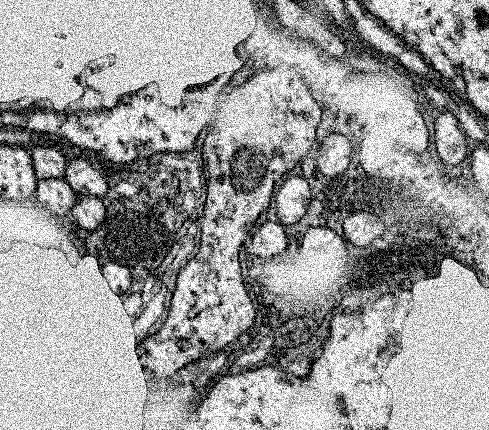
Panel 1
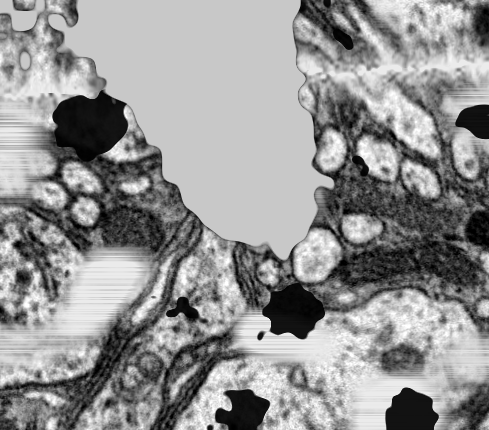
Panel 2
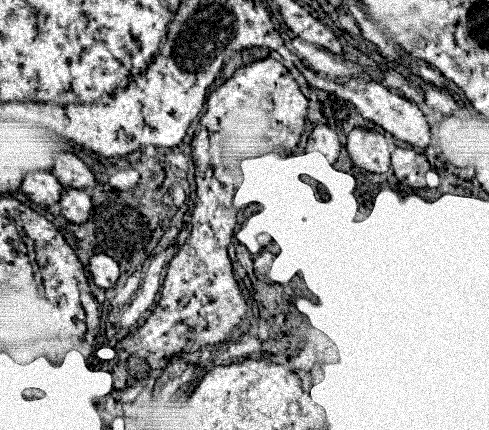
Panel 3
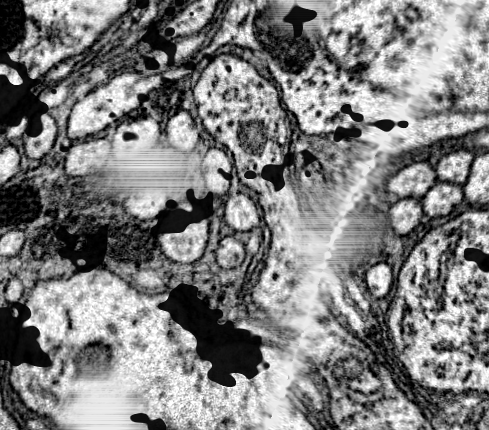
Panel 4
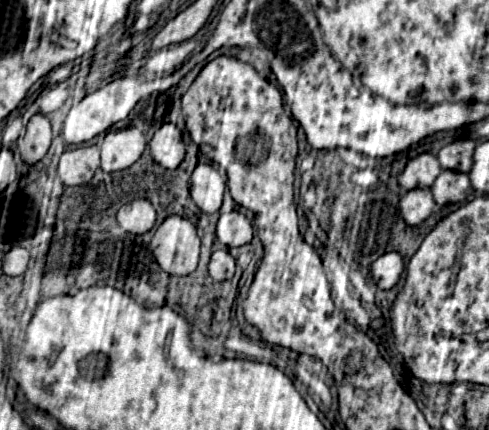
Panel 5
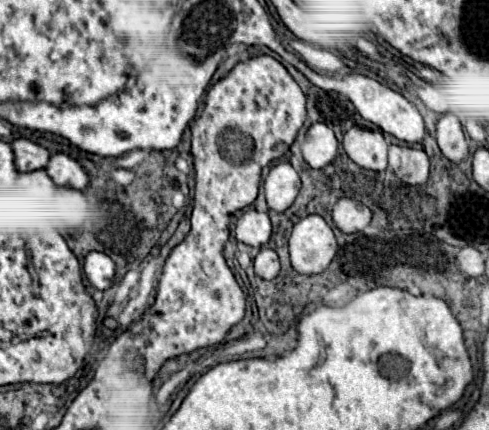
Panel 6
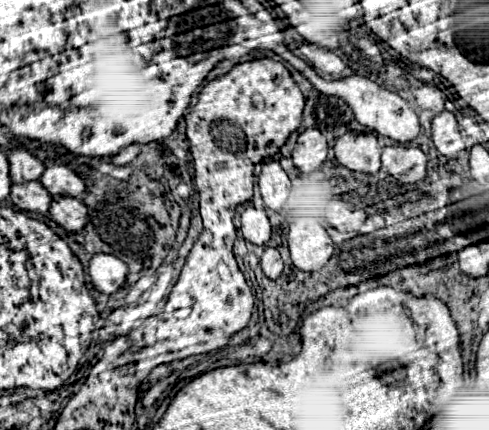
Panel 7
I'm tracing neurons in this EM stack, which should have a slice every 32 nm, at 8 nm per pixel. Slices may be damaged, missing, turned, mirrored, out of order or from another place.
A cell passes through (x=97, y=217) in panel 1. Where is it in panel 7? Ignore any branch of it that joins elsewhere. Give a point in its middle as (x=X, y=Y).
(x=68, y=212)

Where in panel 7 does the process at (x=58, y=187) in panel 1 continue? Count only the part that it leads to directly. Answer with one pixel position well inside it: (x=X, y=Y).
(x=33, y=197)

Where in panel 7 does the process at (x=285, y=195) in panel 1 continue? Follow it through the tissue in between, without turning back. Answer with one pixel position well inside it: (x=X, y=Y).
(x=275, y=187)

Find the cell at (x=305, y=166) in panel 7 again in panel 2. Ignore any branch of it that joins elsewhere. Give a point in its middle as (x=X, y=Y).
(x=331, y=151)

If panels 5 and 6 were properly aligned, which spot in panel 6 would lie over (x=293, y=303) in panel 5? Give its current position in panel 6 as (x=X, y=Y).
(x=195, y=303)

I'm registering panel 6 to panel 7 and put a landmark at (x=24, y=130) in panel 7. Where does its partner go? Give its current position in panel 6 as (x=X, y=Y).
(x=22, y=121)

